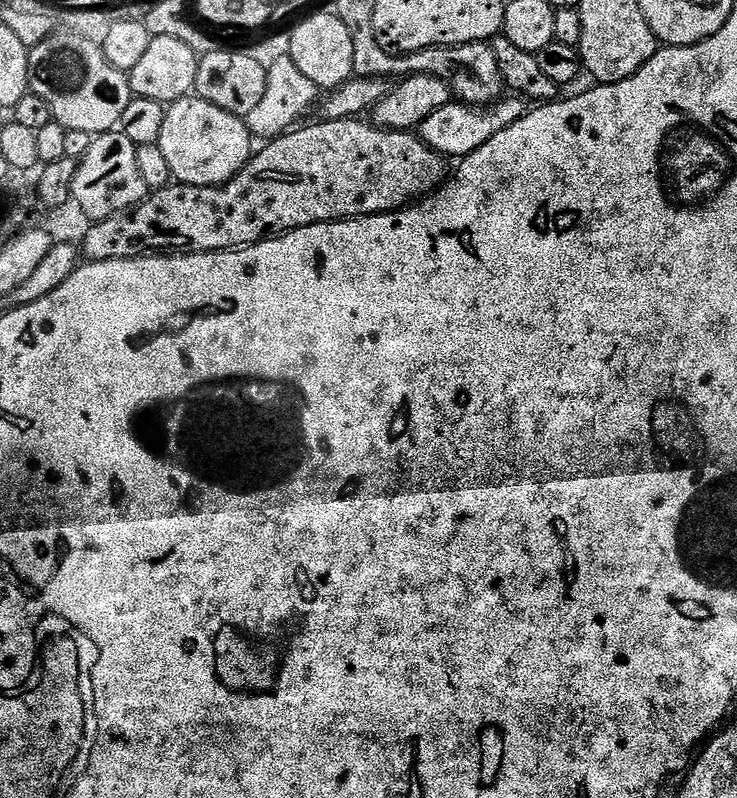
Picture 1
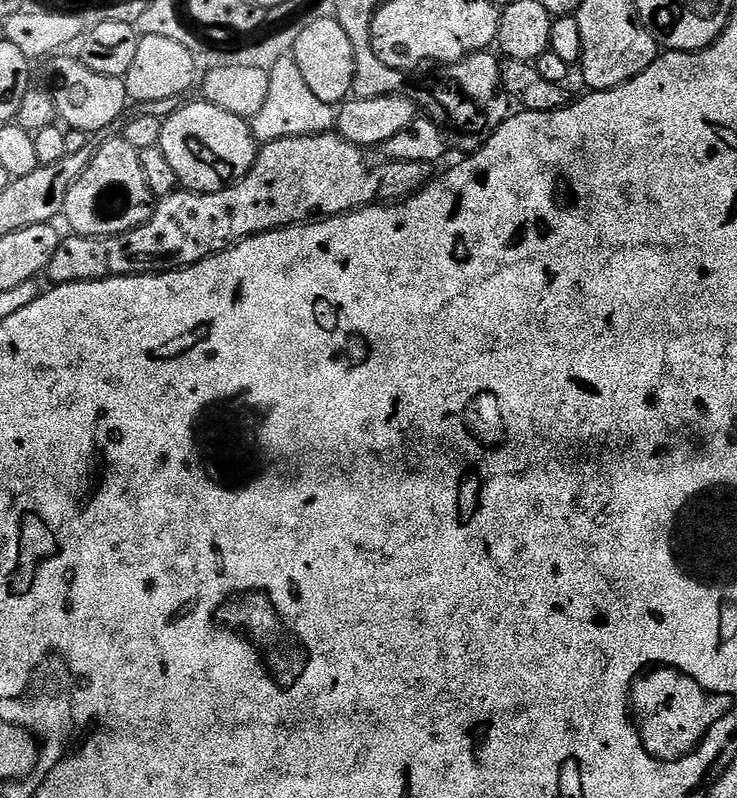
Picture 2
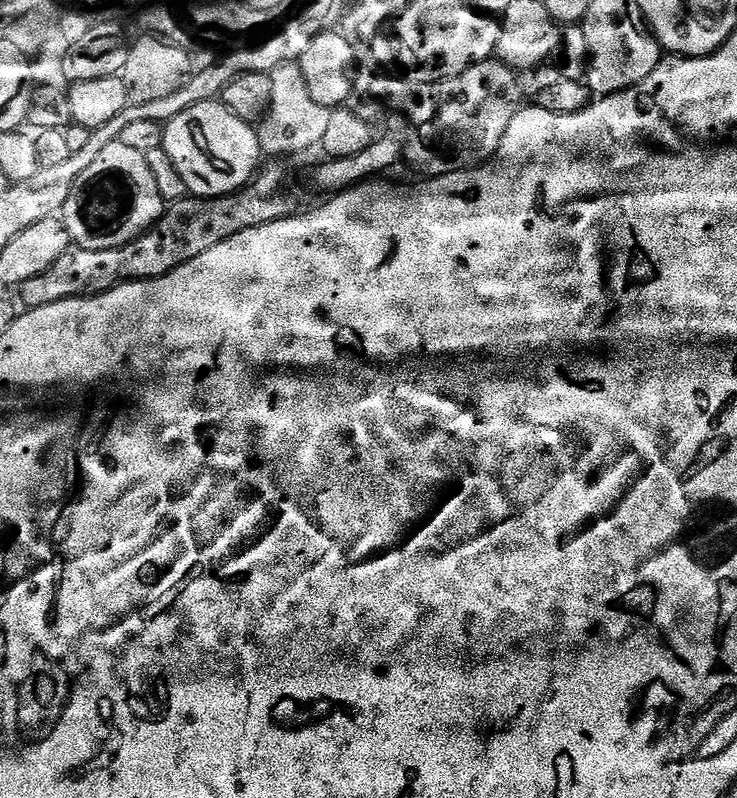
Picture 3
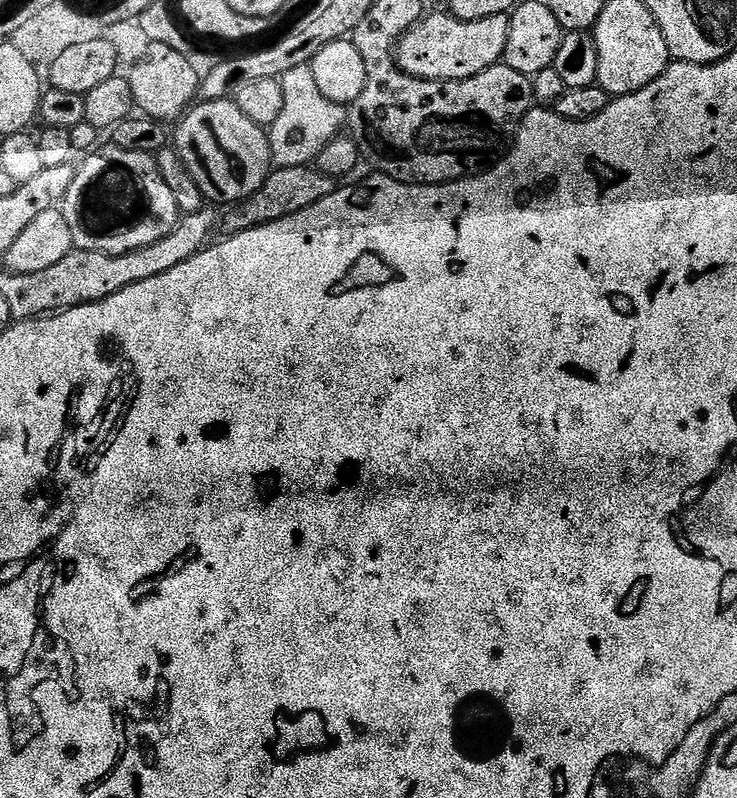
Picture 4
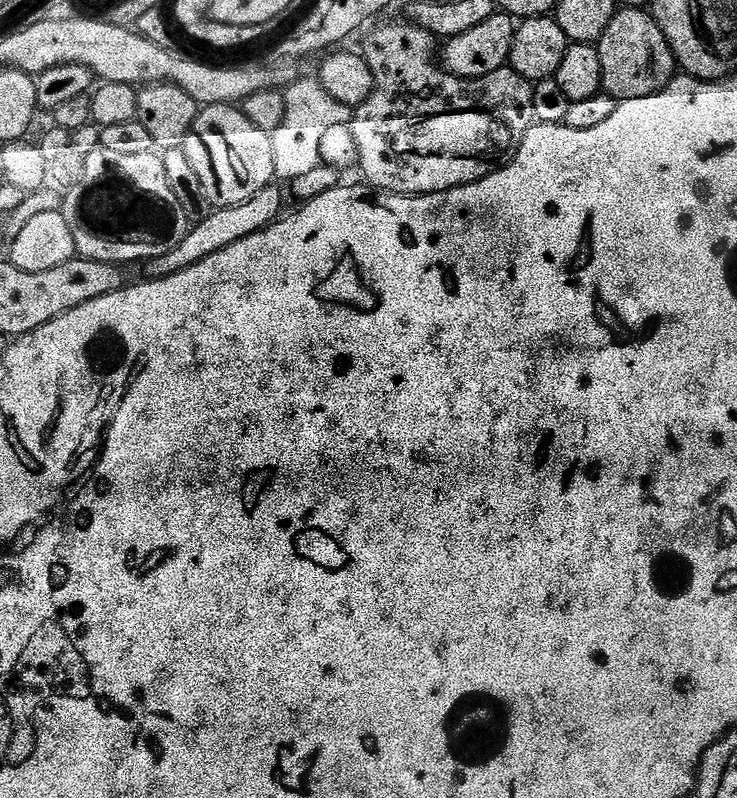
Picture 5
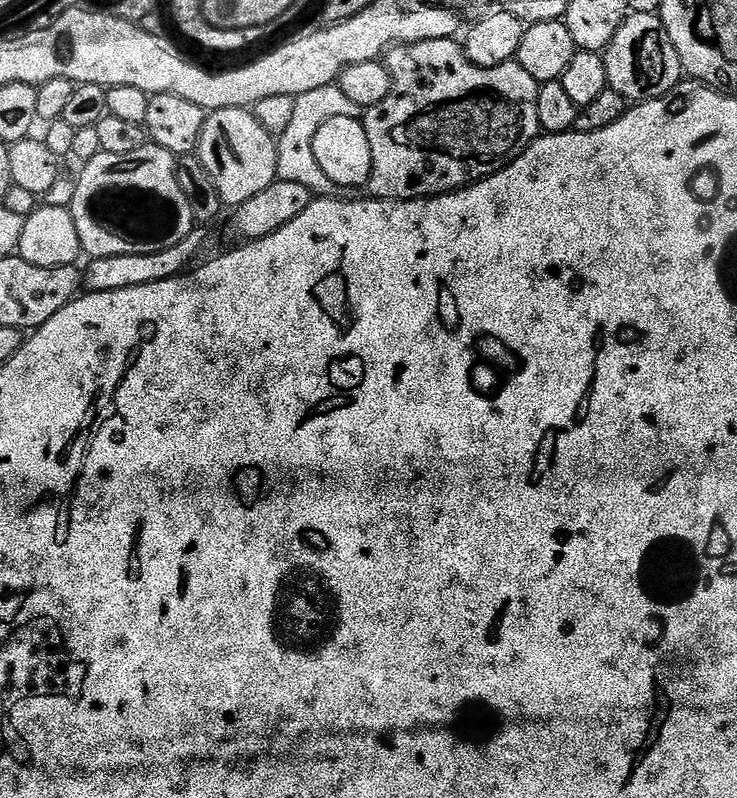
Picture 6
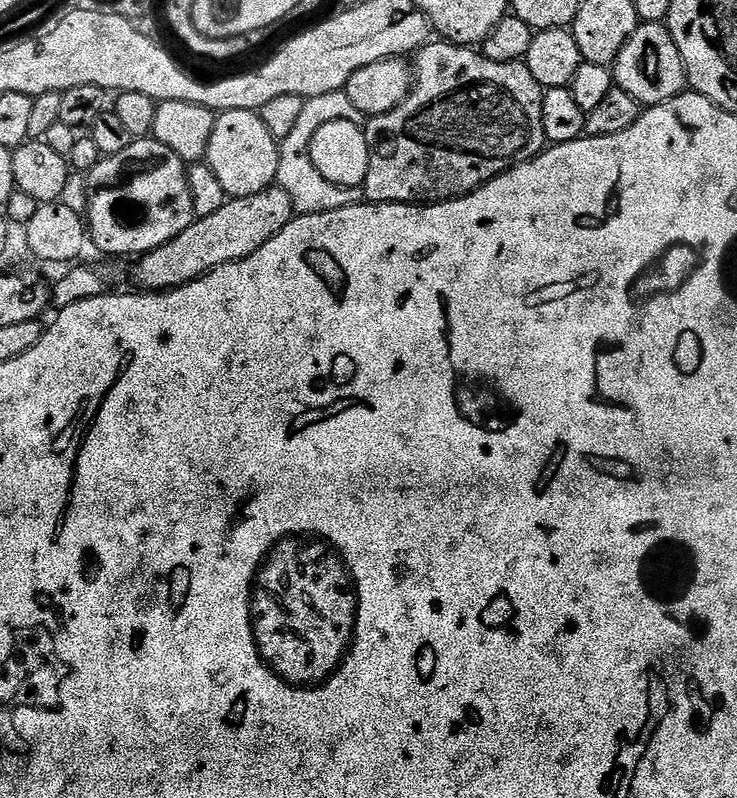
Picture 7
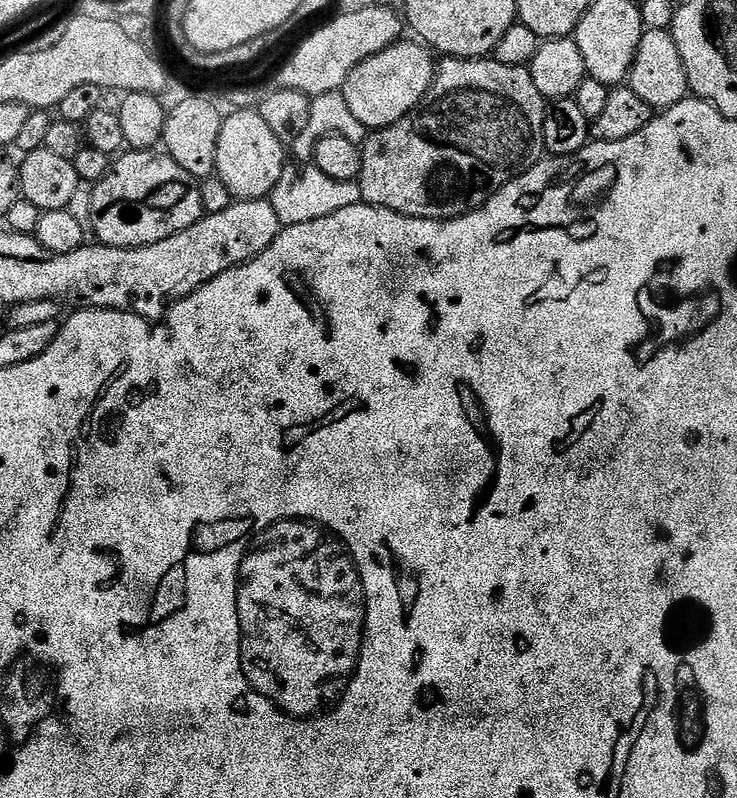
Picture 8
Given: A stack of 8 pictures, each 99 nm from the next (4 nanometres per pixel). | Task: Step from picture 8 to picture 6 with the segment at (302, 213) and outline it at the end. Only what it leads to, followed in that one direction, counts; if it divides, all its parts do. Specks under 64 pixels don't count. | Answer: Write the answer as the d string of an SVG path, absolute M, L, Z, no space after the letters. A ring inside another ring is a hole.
M339 83L322 86L319 90L309 90L296 97L294 115L290 117L290 126L286 134L276 140L276 175L286 182L296 182L298 186L306 186L316 198L332 198L337 195L338 187L322 172L318 161L314 158L314 136L320 126L324 126L330 118L361 119L362 110L346 94L342 94Z

